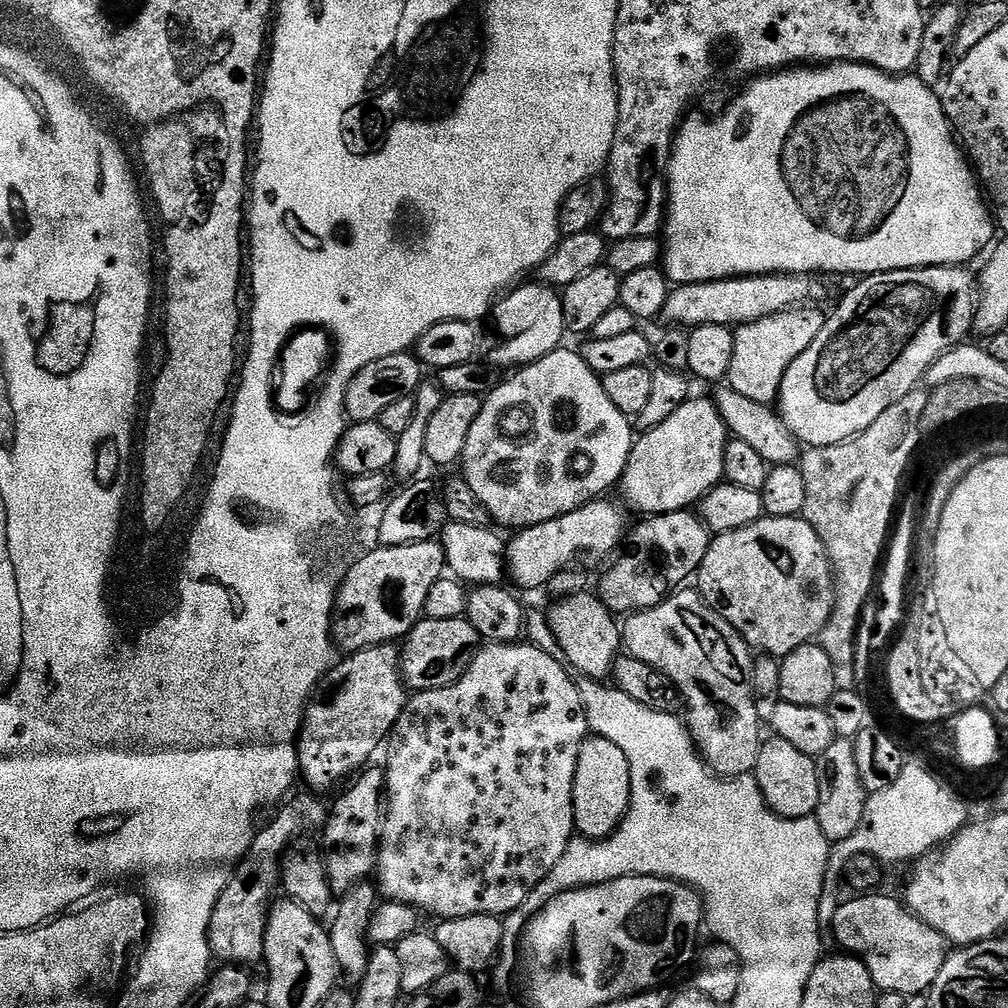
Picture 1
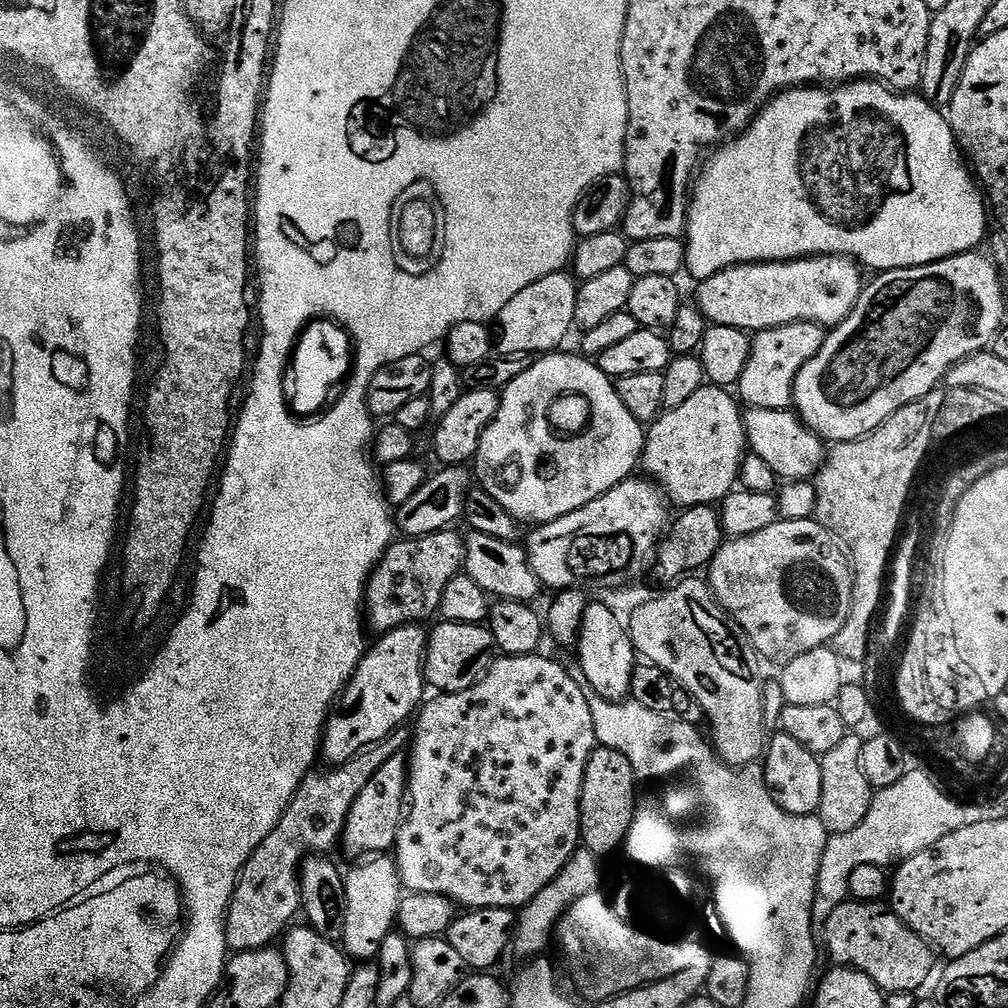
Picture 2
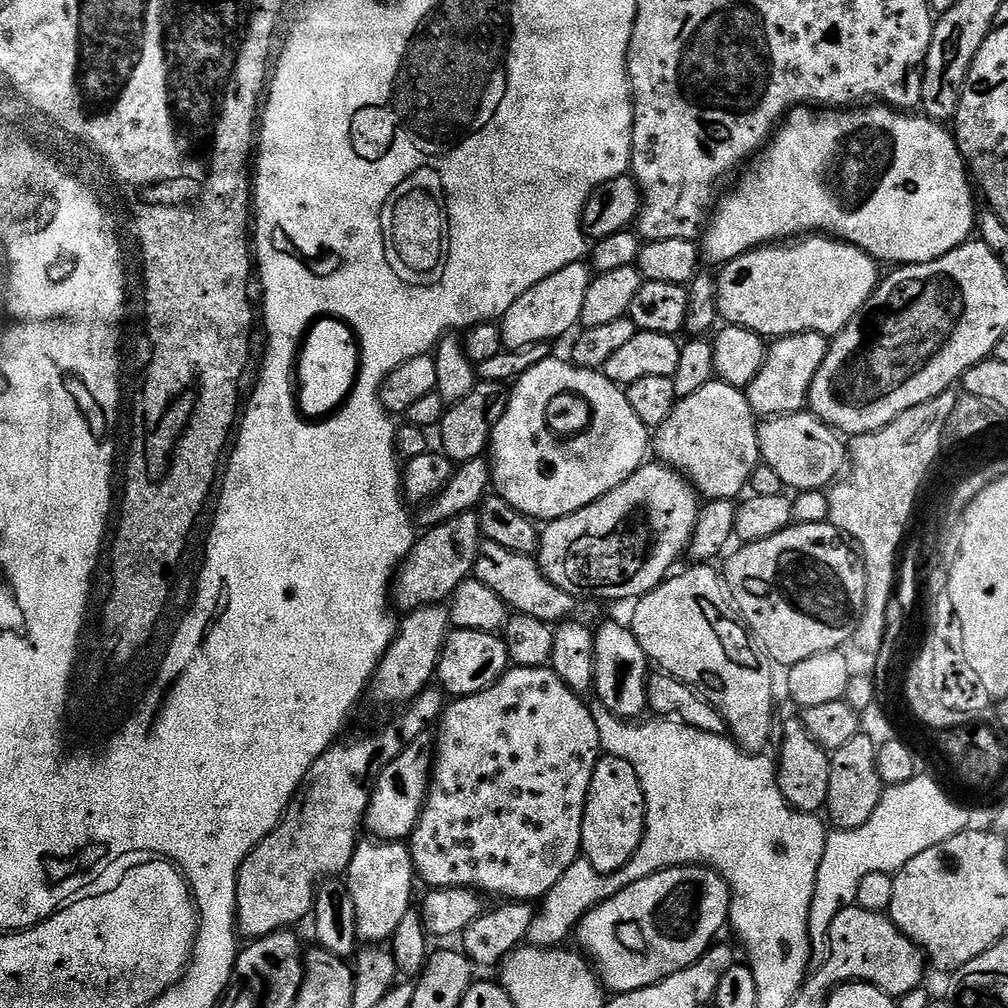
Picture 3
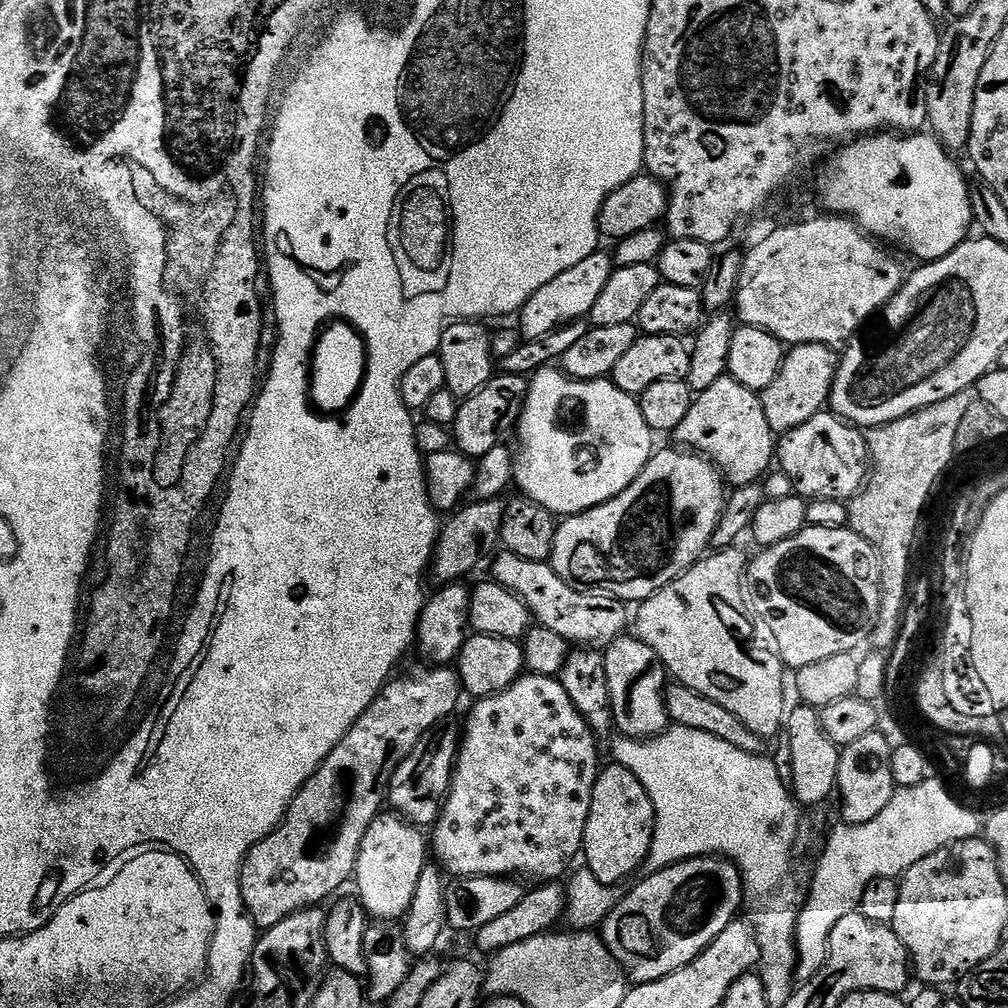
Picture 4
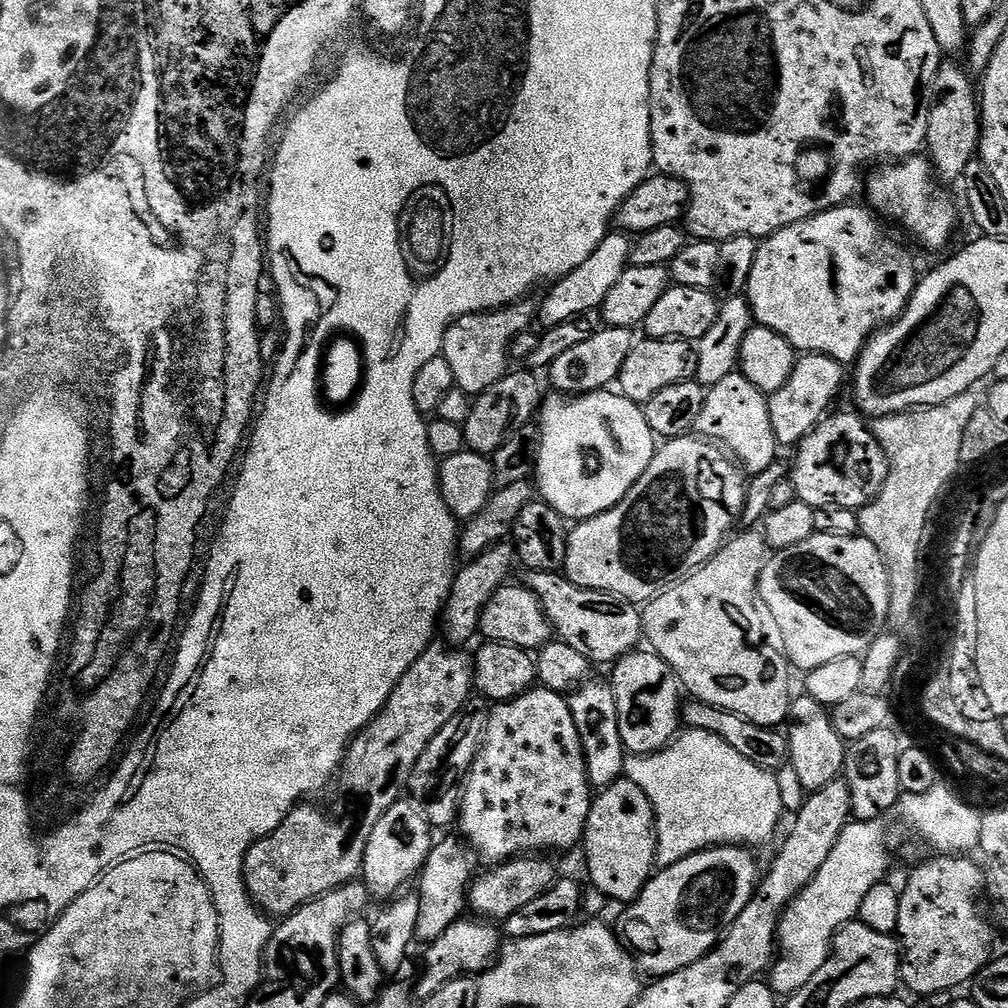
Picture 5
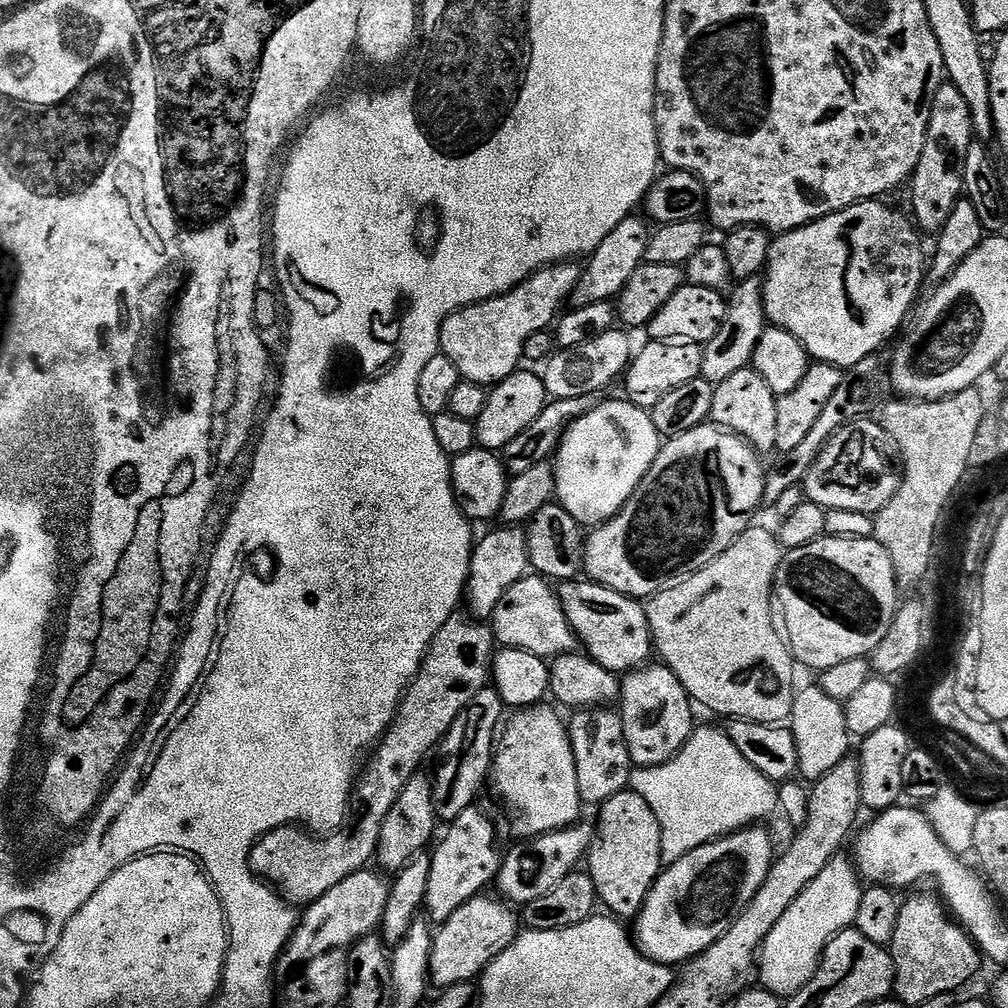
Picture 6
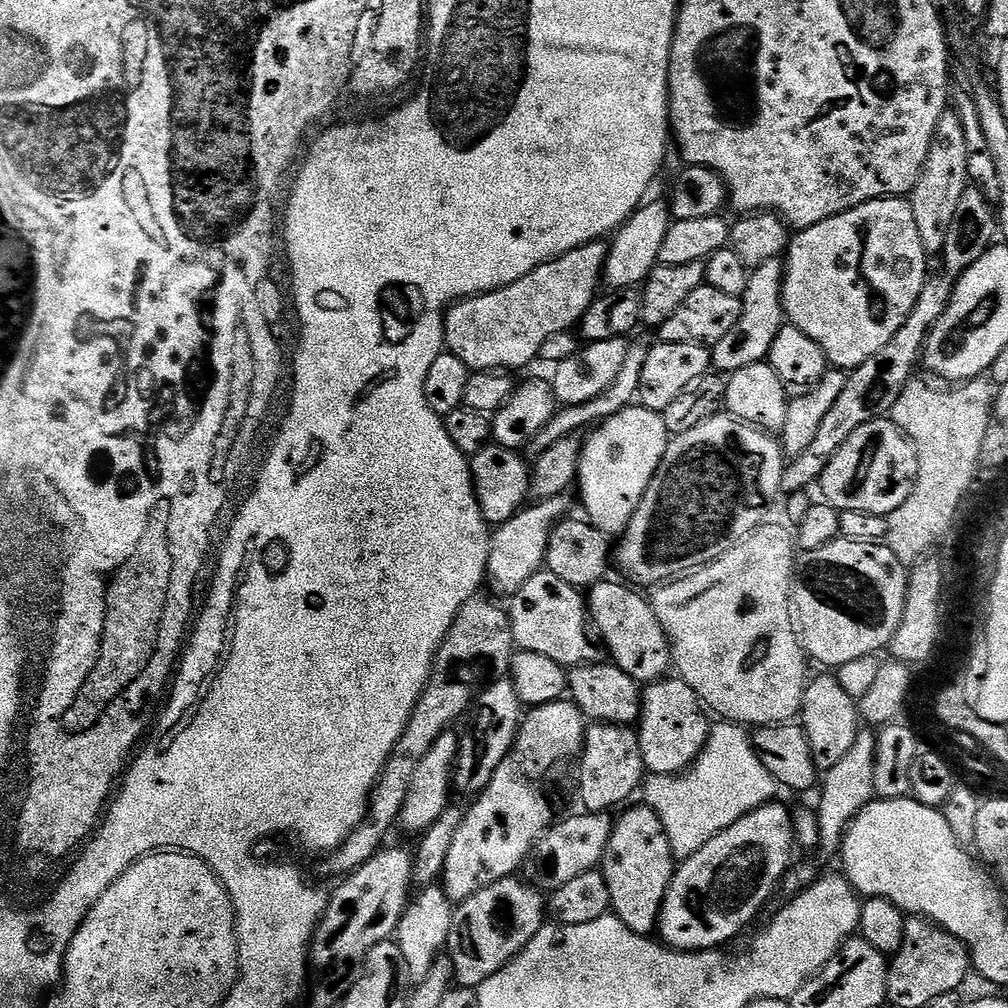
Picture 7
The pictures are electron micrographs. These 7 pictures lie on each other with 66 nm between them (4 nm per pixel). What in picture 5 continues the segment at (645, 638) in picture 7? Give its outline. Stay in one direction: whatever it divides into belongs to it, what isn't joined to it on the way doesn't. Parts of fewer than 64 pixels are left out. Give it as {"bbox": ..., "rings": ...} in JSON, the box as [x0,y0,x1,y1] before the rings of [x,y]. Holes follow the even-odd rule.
{"bbox":[526,571,642,666],"rings":[[[529,571],[527,575],[526,587],[540,599],[553,633],[574,646],[574,650],[578,650],[578,654],[582,654],[589,665],[611,666],[625,653],[633,651],[639,645],[636,643],[641,643],[642,612],[632,601],[619,600],[598,590],[579,588],[567,576],[556,572]]]}

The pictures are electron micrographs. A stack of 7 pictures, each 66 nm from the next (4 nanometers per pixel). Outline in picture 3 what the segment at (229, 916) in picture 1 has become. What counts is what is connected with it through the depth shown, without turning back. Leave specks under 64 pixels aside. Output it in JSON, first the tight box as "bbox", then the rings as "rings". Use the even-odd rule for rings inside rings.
{"bbox":[236,686,446,938],"rings":[[[428,686],[411,701],[385,728],[380,728],[369,740],[352,740],[349,744],[337,742],[323,752],[310,766],[304,783],[293,796],[291,804],[284,811],[284,818],[273,832],[267,833],[264,839],[247,853],[238,874],[236,891],[236,923],[239,931],[248,938],[269,936],[275,932],[291,929],[292,924],[313,915],[316,902],[316,890],[325,878],[336,878],[347,873],[348,864],[356,853],[356,845],[362,836],[364,815],[376,787],[376,780],[398,754],[410,742],[425,735],[429,730],[428,723],[437,721],[446,707],[446,696],[439,687]]]}

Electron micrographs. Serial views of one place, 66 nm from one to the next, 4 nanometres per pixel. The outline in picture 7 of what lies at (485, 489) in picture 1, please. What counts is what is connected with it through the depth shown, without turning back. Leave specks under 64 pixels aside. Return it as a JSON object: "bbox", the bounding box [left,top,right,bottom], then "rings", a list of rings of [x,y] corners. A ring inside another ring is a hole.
{"bbox":[578,406,670,538],"rings":[[[633,406],[614,414],[599,425],[592,434],[592,437],[584,440],[584,449],[580,452],[578,489],[580,488],[580,500],[584,503],[583,515],[605,536],[619,538],[627,530],[634,510],[638,510],[638,502],[642,502],[642,494],[646,494],[666,454],[670,433],[666,430],[666,422],[661,413],[651,412],[649,408]]]}

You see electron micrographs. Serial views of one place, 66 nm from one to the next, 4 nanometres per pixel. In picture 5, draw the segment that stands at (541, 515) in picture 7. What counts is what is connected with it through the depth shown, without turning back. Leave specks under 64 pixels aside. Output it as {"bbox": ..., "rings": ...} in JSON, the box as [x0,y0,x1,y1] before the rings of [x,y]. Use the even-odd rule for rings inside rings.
{"bbox":[442,542,514,646],"rings":[[[501,542],[493,544],[492,547],[485,550],[480,556],[471,557],[468,564],[459,569],[456,575],[452,577],[452,592],[448,595],[442,609],[442,632],[446,637],[447,643],[452,646],[464,646],[468,639],[477,635],[480,627],[480,614],[486,602],[498,591],[503,588],[509,579],[508,571],[514,564],[514,548],[511,543]]]}

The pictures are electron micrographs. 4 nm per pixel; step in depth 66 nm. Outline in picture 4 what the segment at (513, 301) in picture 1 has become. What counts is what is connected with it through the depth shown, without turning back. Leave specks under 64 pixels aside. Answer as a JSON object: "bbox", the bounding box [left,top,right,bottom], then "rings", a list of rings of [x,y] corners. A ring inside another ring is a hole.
{"bbox":[518,250,614,340],"rings":[[[598,250],[586,258],[586,262],[578,262],[578,266],[570,266],[570,270],[558,274],[551,282],[546,282],[538,294],[527,300],[518,313],[518,328],[524,340],[542,338],[542,334],[550,334],[550,330],[560,328],[563,324],[571,324],[574,320],[585,319],[591,313],[598,294],[606,282],[610,282],[610,274],[614,270],[614,260],[604,250]]]}

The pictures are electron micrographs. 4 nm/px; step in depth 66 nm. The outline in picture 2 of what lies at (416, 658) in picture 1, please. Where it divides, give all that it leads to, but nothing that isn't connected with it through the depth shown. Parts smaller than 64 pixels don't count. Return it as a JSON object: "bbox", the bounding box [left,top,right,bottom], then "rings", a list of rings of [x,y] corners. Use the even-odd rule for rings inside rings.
{"bbox":[424,622,496,693],"rings":[[[440,622],[436,629],[428,632],[428,648],[424,652],[424,678],[429,689],[437,693],[461,692],[474,686],[492,666],[496,640],[484,624],[450,624]]]}

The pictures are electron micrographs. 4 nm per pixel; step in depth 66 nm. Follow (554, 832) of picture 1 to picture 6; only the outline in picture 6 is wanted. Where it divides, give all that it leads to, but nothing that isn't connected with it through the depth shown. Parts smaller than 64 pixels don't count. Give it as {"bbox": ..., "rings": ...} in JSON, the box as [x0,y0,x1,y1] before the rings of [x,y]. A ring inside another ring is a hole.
{"bbox":[487,702,582,838],"rings":[[[541,702],[523,707],[507,717],[496,742],[492,769],[488,772],[487,783],[512,807],[513,814],[520,819],[524,838],[571,828],[581,819],[582,801],[569,725],[560,721],[557,709],[549,704]]]}

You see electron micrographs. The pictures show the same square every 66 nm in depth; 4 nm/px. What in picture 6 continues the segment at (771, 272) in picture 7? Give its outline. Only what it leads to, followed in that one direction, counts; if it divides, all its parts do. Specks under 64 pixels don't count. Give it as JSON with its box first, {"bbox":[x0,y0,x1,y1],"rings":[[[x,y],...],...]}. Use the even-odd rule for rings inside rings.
{"bbox":[700,278,766,386],"rings":[[[756,278],[741,280],[731,292],[727,297],[728,313],[726,322],[722,322],[722,330],[718,330],[718,334],[714,334],[714,338],[710,338],[710,342],[703,345],[704,357],[700,374],[714,386],[730,378],[730,374],[738,374],[738,370],[751,365],[752,355],[766,327],[764,290],[761,281]]]}

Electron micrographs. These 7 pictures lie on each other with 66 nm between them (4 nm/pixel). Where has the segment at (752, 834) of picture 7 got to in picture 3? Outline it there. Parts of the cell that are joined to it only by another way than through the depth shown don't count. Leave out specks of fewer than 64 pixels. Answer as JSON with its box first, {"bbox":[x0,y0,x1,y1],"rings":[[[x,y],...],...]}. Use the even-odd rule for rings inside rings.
{"bbox":[574,866,732,993],"rings":[[[681,866],[663,868],[651,876],[644,876],[626,886],[606,902],[602,902],[582,919],[574,933],[580,939],[589,961],[598,969],[601,984],[609,993],[633,992],[646,986],[660,984],[670,974],[678,974],[699,960],[713,947],[716,935],[729,923],[728,911],[732,905],[732,892],[719,872],[707,866]]]}

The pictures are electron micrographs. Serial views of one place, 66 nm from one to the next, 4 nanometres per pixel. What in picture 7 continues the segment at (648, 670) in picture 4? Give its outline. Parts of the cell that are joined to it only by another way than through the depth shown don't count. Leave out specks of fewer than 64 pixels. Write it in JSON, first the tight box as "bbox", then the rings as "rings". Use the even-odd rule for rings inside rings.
{"bbox":[638,678,709,776],"rings":[[[679,678],[657,680],[640,697],[638,735],[647,771],[654,776],[678,776],[688,771],[708,741],[709,713],[698,694]]]}

